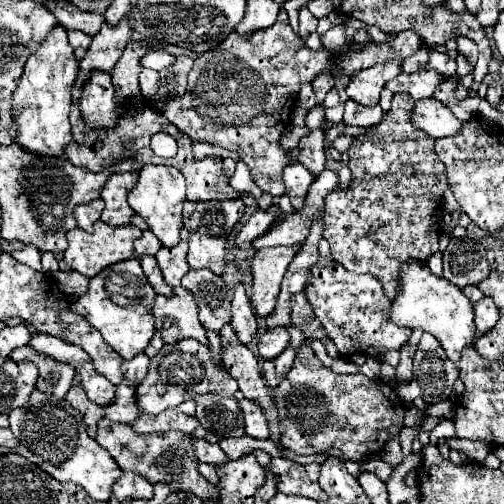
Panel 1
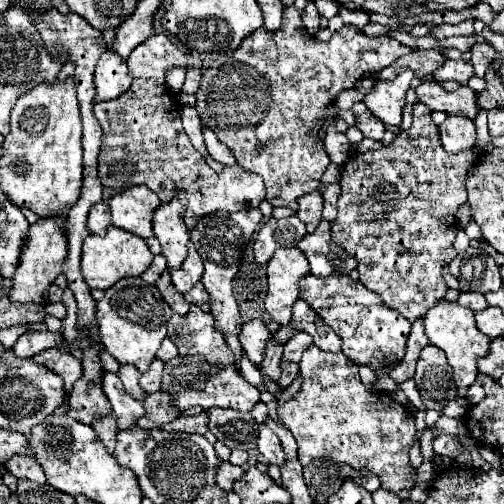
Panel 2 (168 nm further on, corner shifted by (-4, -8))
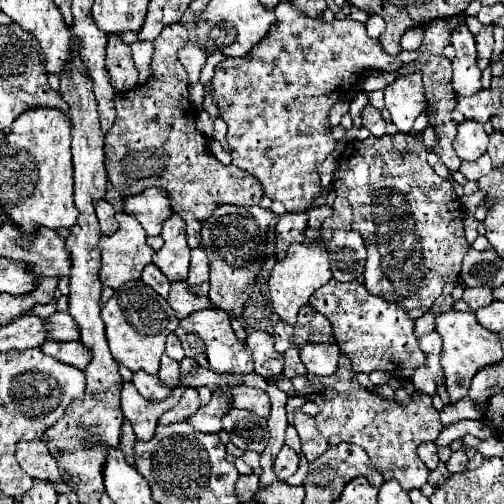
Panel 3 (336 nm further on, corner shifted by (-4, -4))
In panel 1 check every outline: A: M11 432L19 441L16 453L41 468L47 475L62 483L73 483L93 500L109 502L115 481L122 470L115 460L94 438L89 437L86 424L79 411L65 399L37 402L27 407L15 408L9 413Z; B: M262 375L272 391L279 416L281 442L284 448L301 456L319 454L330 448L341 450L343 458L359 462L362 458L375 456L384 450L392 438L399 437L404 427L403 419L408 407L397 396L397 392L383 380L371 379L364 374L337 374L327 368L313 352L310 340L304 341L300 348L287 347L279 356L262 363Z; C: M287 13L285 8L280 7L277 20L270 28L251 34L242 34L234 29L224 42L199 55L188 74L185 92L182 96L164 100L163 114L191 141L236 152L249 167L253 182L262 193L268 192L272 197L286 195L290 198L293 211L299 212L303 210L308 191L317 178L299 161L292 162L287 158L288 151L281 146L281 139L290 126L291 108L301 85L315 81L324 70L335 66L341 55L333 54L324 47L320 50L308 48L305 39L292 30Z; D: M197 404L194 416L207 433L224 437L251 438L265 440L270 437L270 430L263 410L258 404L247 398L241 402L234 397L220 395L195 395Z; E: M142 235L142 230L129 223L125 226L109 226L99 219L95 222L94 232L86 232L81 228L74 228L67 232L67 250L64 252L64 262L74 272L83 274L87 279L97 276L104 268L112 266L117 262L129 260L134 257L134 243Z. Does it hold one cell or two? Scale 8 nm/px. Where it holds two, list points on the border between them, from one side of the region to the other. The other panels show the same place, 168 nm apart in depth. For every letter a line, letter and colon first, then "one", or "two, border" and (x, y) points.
A: one
B: two, border (296, 350), (289, 371), (271, 390)
C: two, border (292, 163), (282, 172), (286, 194)
D: two, border (240, 402), (239, 405), (242, 411), (246, 435)
E: one

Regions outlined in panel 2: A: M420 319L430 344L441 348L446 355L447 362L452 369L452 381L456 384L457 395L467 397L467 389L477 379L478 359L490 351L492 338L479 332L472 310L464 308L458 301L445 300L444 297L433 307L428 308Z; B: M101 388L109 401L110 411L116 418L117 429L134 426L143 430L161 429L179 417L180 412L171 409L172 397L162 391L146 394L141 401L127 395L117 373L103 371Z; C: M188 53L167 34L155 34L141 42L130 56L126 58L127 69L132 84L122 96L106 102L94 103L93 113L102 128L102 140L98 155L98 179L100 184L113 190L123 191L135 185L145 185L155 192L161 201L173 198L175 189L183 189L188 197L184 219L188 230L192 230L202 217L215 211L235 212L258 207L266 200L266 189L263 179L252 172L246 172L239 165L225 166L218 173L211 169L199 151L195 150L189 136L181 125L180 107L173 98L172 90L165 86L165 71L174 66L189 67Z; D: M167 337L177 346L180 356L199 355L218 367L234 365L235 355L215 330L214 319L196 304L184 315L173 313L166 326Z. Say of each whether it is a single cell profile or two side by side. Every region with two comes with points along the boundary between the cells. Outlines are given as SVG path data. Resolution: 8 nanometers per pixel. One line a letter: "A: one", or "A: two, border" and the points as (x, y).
A: one
B: two, border (141, 401), (144, 413), (134, 422), (134, 425)
C: one
D: one

